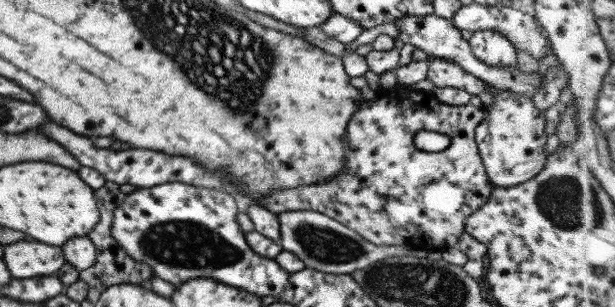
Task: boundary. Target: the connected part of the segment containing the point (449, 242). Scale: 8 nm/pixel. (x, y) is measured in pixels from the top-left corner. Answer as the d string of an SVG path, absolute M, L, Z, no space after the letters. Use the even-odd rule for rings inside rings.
M408 84L380 87L371 94L362 105L360 105L360 109L352 115L352 119L349 121L349 127L347 128L348 143L346 143L346 169L342 171L342 175L338 175L336 179L324 181L324 183L316 183L316 185L302 185L302 187L296 187L296 189L274 191L274 193L270 193L268 197L262 197L262 199L260 199L260 205L274 214L298 210L316 211L323 214L324 217L328 216L339 221L342 225L345 225L352 231L355 231L358 235L364 237L364 239L376 245L408 245L408 247L415 250L424 249L429 251L431 249L438 249L442 252L446 251L448 247L457 245L460 236L465 232L464 222L466 221L466 218L472 215L472 212L478 211L478 208L486 203L486 200L490 198L492 188L494 187L488 179L483 161L481 160L478 151L477 143L475 142L475 130L480 124L480 121L482 121L482 118L484 118L483 107L479 108L472 104L458 107L446 105L433 94L428 95L422 91L413 91L413 89L408 87ZM418 131L434 131L435 133L446 135L450 138L450 145L444 151L420 151L414 147L414 137Z

